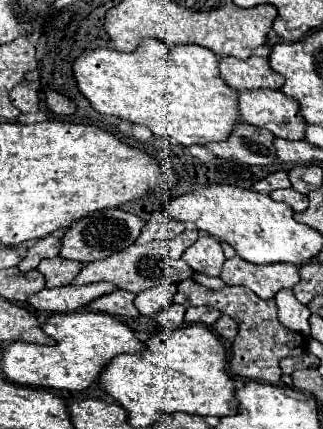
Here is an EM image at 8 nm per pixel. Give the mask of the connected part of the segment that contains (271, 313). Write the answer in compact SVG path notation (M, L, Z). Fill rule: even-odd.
M193 279L181 281L177 289L179 291L175 295L175 303L183 307L191 307L191 305L215 307L221 313L229 315L239 325L239 333L231 347L231 373L235 375L241 375L245 379L259 379L275 385L281 379L279 361L287 355L301 355L307 349L307 339L303 335L299 335L297 331L289 331L279 323L275 299L263 301L257 295L251 295L247 287L223 287L213 291L195 283Z

